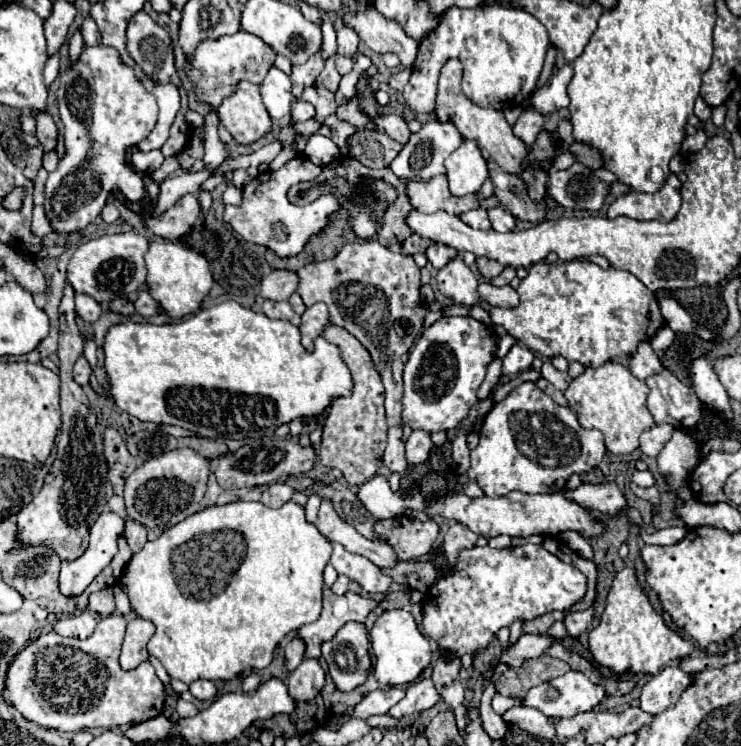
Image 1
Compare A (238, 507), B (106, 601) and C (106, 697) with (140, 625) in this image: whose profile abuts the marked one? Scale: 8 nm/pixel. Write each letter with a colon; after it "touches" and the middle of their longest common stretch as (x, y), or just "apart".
A: touches (152, 635)
B: apart
C: touches (120, 653)

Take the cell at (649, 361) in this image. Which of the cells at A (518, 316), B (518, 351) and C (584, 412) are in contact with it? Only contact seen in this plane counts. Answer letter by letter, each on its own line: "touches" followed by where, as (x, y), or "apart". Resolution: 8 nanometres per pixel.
A: touches (637, 347)
B: apart
C: touches (635, 375)

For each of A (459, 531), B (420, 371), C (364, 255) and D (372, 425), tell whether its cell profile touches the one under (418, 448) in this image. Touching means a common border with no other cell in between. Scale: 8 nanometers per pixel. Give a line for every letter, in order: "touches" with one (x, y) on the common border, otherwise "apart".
A: apart
B: touches (422, 431)
C: touches (404, 454)
D: apart

